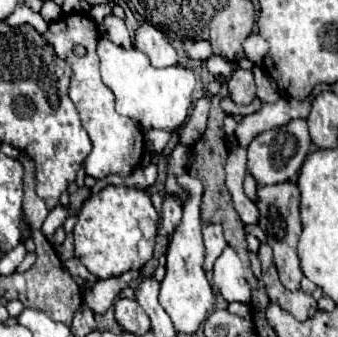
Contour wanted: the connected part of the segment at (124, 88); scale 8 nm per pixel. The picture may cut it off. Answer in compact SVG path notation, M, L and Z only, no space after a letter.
M98 38L98 56L100 56L100 72L102 82L114 92L116 96L116 110L132 118L138 128L150 130L160 128L172 132L174 128L182 126L188 118L188 108L192 100L192 90L196 86L194 70L184 68L180 64L168 68L154 68L142 52L122 50L120 46L112 44L108 38Z

